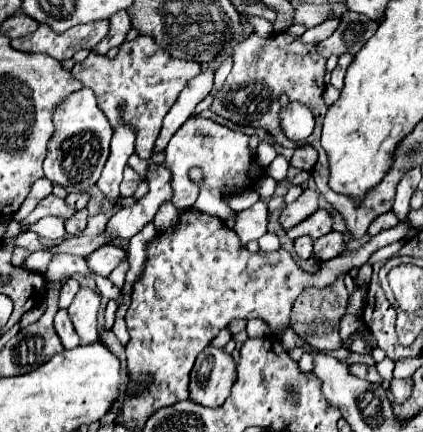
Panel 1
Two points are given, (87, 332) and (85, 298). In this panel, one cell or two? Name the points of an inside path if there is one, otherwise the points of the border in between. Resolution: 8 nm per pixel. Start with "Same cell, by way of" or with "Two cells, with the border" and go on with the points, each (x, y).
Same cell, by way of (82, 315)

